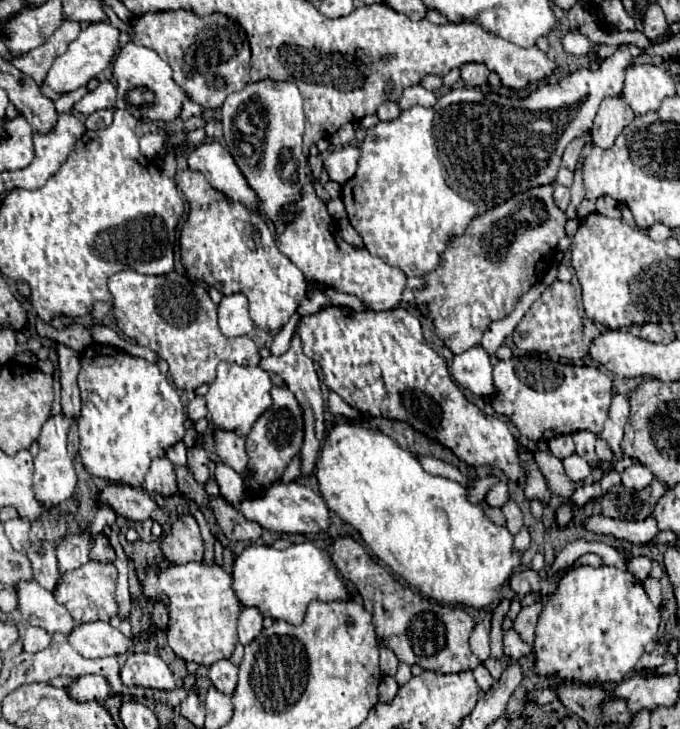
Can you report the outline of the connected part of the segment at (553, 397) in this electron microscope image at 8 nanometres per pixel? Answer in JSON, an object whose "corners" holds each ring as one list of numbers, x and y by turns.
{"corners":[[538,354,522,356,522,364,520,358,512,356,506,362,498,360,494,364,494,382,498,396,494,396,490,404,496,412,508,416,520,434,528,440,552,440,554,436,574,434,578,430,600,434,604,422,608,420,608,408,612,402,612,378,600,372,596,366,560,364,546,358,544,370,544,362]]}

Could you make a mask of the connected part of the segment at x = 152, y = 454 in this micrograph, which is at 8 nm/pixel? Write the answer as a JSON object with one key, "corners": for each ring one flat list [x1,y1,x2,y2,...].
{"corners":[[92,342,80,352,78,388,82,398,80,414,80,458,92,476,106,478,110,482,122,482,130,486,142,486,144,476,154,458,162,458,170,446,184,438,184,404,176,388,160,372,158,364,150,364,144,358,136,358,120,348]]}

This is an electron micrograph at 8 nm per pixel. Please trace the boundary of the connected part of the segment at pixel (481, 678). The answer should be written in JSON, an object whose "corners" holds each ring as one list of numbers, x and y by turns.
{"corners":[[480,664,476,670,474,670,474,678,476,678,476,682,478,682,478,686,484,690,484,692,488,692,490,690,490,686,494,684,494,678,490,676,490,672]]}

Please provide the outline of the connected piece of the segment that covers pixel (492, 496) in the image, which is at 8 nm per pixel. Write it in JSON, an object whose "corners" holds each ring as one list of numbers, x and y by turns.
{"corners":[[498,482,488,494,486,494,486,504,492,508,502,508,504,500,508,500,508,484,506,482]]}

